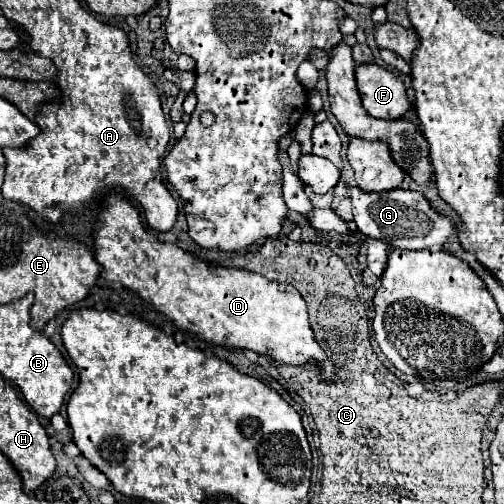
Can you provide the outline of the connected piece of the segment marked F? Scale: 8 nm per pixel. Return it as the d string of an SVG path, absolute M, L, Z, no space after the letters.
M367 63L367 65L357 65L355 77L363 107L371 117L395 121L403 117L411 107L403 81L391 71Z

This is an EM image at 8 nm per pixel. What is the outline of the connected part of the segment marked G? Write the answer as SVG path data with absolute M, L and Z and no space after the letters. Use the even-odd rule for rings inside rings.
M351 189L353 221L357 229L371 239L385 241L397 249L441 249L441 245L455 231L453 221L435 213L429 201L417 191L393 189L391 193L363 193L361 189Z

